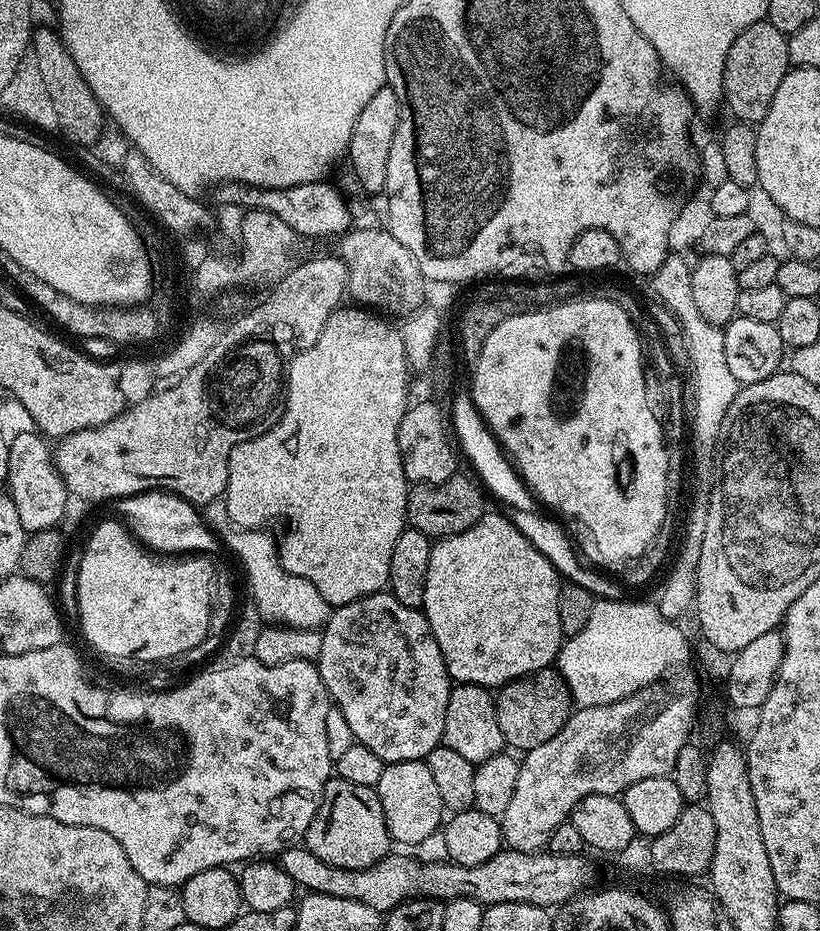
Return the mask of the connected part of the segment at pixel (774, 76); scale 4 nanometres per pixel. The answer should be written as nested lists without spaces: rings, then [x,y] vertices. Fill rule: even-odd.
[[[767,19],[748,26],[730,46],[726,68],[723,70],[723,101],[733,115],[732,118],[739,123],[759,124],[789,70],[787,35],[775,29]]]

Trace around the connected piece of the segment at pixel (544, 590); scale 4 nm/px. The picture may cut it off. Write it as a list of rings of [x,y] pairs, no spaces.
[[[489,511],[481,520],[474,522],[474,526],[470,526],[464,532],[456,536],[437,539],[430,550],[430,566],[426,570],[426,594],[422,611],[424,617],[430,622],[430,630],[438,642],[438,650],[442,650],[442,658],[448,667],[448,675],[453,681],[456,684],[477,684],[489,690],[496,690],[509,684],[511,680],[517,680],[543,668],[553,667],[556,657],[560,655],[561,643],[565,639],[558,622],[558,590],[561,583],[562,577],[554,565],[545,556],[538,554],[538,550],[534,550],[534,546],[530,546],[530,542],[526,542],[522,534],[518,534],[518,530],[509,522],[507,515],[500,513],[499,516],[498,513]]]

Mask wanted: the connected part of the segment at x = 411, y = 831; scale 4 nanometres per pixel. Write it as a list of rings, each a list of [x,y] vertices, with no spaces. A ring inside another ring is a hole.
[[[411,760],[385,764],[382,778],[378,778],[375,790],[378,802],[382,802],[386,830],[395,843],[397,840],[400,844],[424,844],[435,832],[437,835],[441,831],[446,809],[442,802],[442,794],[438,794],[434,774],[430,774],[427,762]]]

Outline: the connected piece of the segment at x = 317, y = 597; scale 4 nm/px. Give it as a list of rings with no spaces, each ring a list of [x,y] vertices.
[[[223,499],[212,500],[203,505],[202,515],[213,532],[221,541],[228,543],[228,548],[240,559],[244,567],[244,576],[248,579],[248,588],[252,591],[251,603],[258,606],[265,621],[275,622],[285,628],[319,629],[328,623],[330,606],[306,578],[291,576],[280,564],[278,540],[268,532],[260,532],[259,527],[238,528],[230,518]]]

